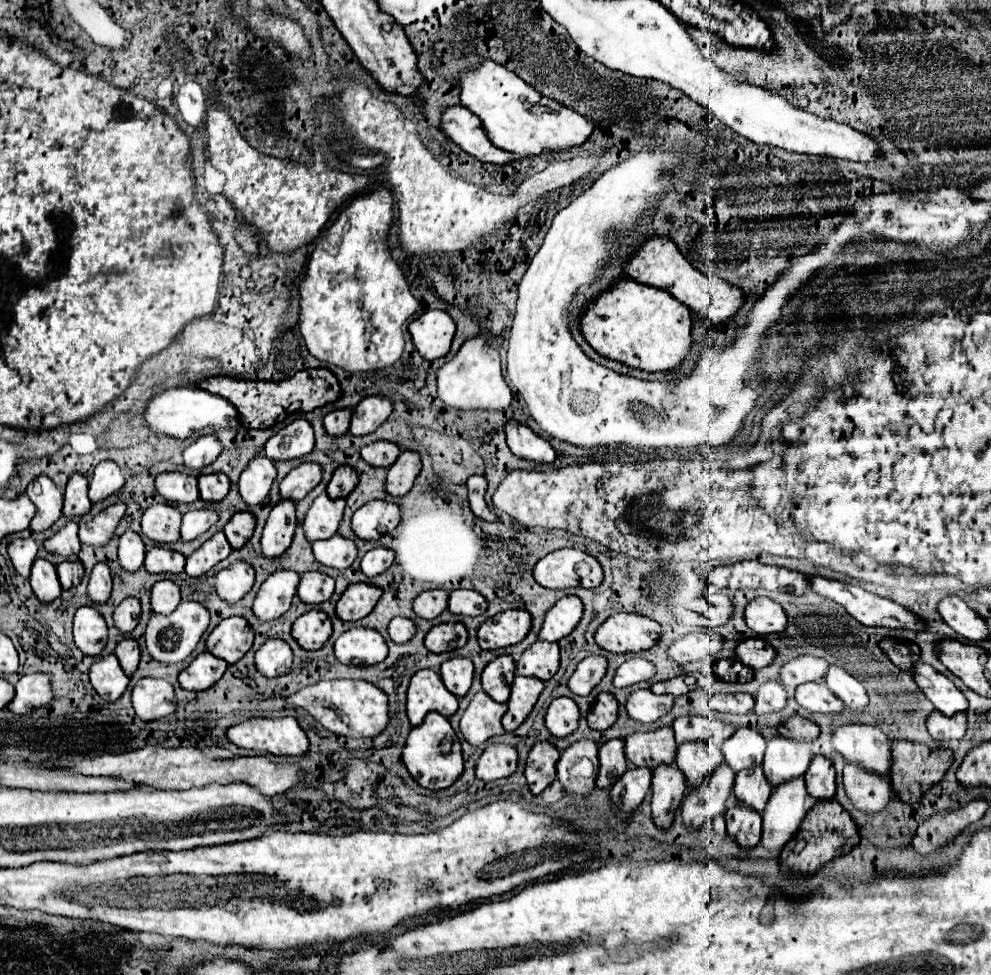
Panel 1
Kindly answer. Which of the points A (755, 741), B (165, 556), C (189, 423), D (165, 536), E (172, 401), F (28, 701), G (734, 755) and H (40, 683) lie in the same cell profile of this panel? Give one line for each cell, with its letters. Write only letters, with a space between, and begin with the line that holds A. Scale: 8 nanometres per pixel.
A G
B
C E
D
F H

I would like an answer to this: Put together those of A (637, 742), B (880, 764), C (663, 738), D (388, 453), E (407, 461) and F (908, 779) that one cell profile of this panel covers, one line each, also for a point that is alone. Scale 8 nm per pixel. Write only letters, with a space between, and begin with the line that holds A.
A C
B
D
E
F

